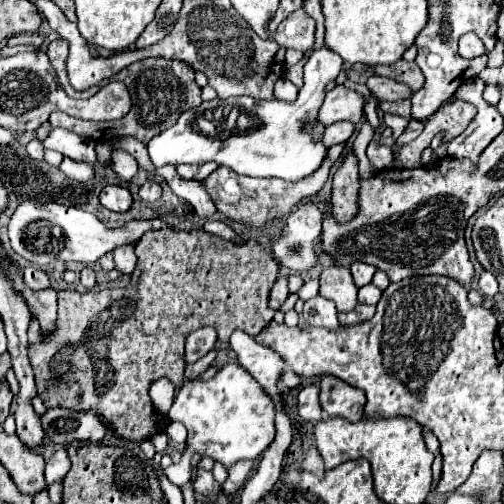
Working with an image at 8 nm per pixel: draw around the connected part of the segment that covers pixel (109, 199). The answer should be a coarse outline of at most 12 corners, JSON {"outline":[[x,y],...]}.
{"outline":[[106,186],[100,202],[112,212],[128,212],[132,194],[122,186]]}

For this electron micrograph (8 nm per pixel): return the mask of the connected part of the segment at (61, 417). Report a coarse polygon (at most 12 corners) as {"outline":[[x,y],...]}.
{"outline":[[52,408],[42,416],[56,444],[100,442],[108,426],[98,414]]}

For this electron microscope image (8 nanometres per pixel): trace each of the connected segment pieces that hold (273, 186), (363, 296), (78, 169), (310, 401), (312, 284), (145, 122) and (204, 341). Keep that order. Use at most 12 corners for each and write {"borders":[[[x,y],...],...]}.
{"borders":[[[218,168],[204,180],[216,210],[244,226],[266,226],[330,170],[302,182],[240,176]],[[374,284],[360,288],[362,304],[376,304],[380,292]],[[64,158],[60,170],[76,182],[94,176],[94,164]],[[316,384],[298,394],[298,414],[308,422],[322,418]],[[306,280],[296,294],[300,300],[318,294],[318,280]],[[146,58],[116,74],[132,110],[116,122],[52,112],[50,124],[88,140],[148,144],[200,106],[194,70]],[[214,328],[194,330],[186,338],[186,362],[196,362],[216,344]]]}

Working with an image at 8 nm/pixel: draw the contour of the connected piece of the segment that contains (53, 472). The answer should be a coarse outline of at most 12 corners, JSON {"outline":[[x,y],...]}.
{"outline":[[66,448],[46,462],[46,482],[62,482],[70,470]]}

